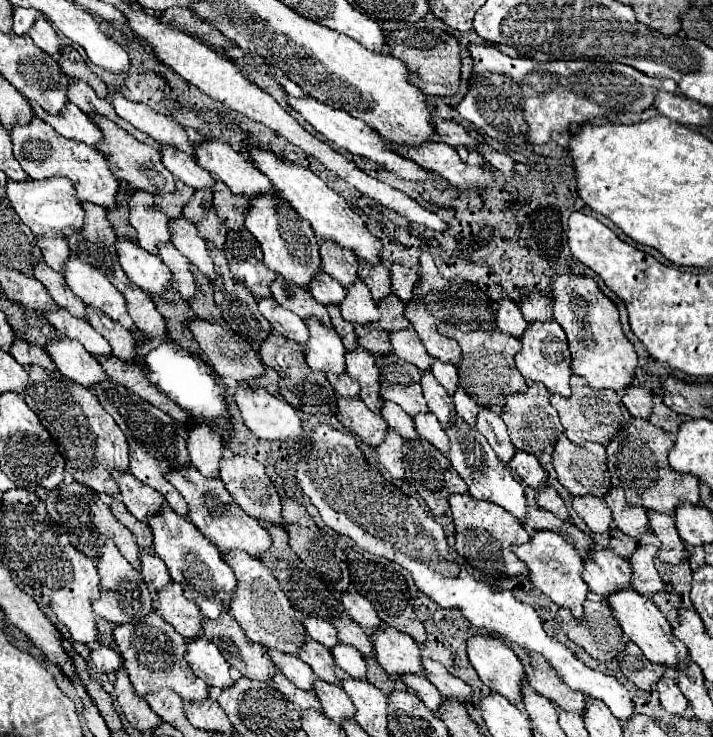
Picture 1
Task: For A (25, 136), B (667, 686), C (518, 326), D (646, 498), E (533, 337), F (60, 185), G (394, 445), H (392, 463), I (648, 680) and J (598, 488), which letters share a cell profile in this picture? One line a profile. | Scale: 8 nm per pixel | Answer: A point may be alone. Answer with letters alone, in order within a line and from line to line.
A
B
C
D
E
F
G H
I
J

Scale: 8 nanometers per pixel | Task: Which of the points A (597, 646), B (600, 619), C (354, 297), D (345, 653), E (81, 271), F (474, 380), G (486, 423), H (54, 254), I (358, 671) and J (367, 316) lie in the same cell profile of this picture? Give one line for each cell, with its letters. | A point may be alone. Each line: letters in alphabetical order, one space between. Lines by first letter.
A B
C J
D I
E
F
G
H

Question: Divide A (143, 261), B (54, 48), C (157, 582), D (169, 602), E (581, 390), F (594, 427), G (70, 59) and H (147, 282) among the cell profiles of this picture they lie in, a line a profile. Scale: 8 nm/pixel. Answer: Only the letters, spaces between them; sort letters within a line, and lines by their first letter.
A H
B
C
D
E F
G

